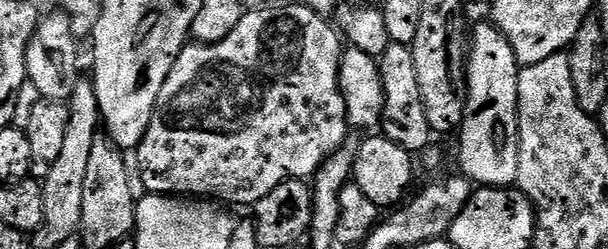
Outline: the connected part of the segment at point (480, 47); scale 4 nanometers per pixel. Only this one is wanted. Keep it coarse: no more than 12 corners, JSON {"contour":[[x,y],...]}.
{"contour":[[484,19],[466,53],[460,169],[516,185],[518,79],[510,39]]}

